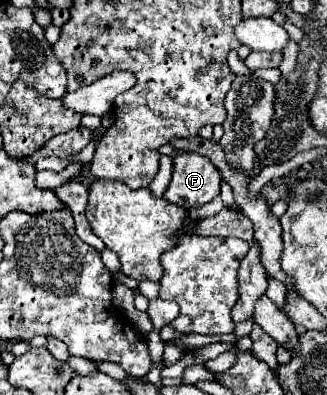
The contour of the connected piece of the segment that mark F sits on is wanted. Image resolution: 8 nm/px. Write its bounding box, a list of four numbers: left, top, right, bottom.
[164,153,220,207]

